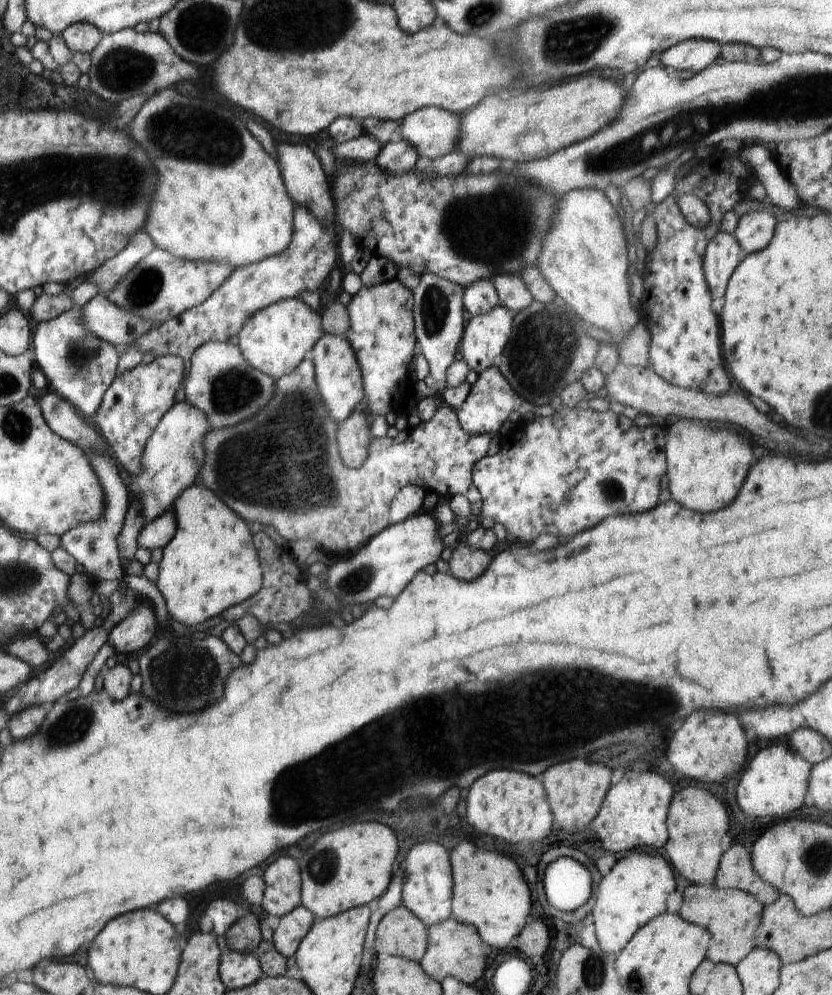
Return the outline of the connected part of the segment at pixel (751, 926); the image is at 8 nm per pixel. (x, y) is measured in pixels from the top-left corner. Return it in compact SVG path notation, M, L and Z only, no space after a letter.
M692 884L685 889L683 897L679 915L685 921L701 926L711 934L708 960L736 966L755 949L755 932L760 924L764 906L750 893L740 889L721 889L715 884Z

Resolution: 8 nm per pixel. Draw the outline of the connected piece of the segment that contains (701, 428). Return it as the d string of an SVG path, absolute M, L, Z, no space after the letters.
M678 419L666 426L667 476L671 499L694 512L714 512L730 506L742 488L750 470L752 448L746 438L722 427L714 430L710 425L692 419Z

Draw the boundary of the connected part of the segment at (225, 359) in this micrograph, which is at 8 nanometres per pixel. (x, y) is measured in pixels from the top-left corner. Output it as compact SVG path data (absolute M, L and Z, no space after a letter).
M206 341L191 355L190 372L184 383L186 402L193 404L198 410L206 414L211 428L228 428L234 426L250 416L254 417L262 406L272 398L276 379L255 369L241 353L240 347L229 341Z

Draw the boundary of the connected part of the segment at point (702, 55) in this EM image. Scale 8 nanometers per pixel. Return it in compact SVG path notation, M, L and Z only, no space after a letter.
M690 39L687 41L680 41L677 45L669 48L661 54L662 66L666 67L672 74L677 75L682 70L690 70L699 73L705 68L712 65L713 62L720 57L721 43L706 39Z

